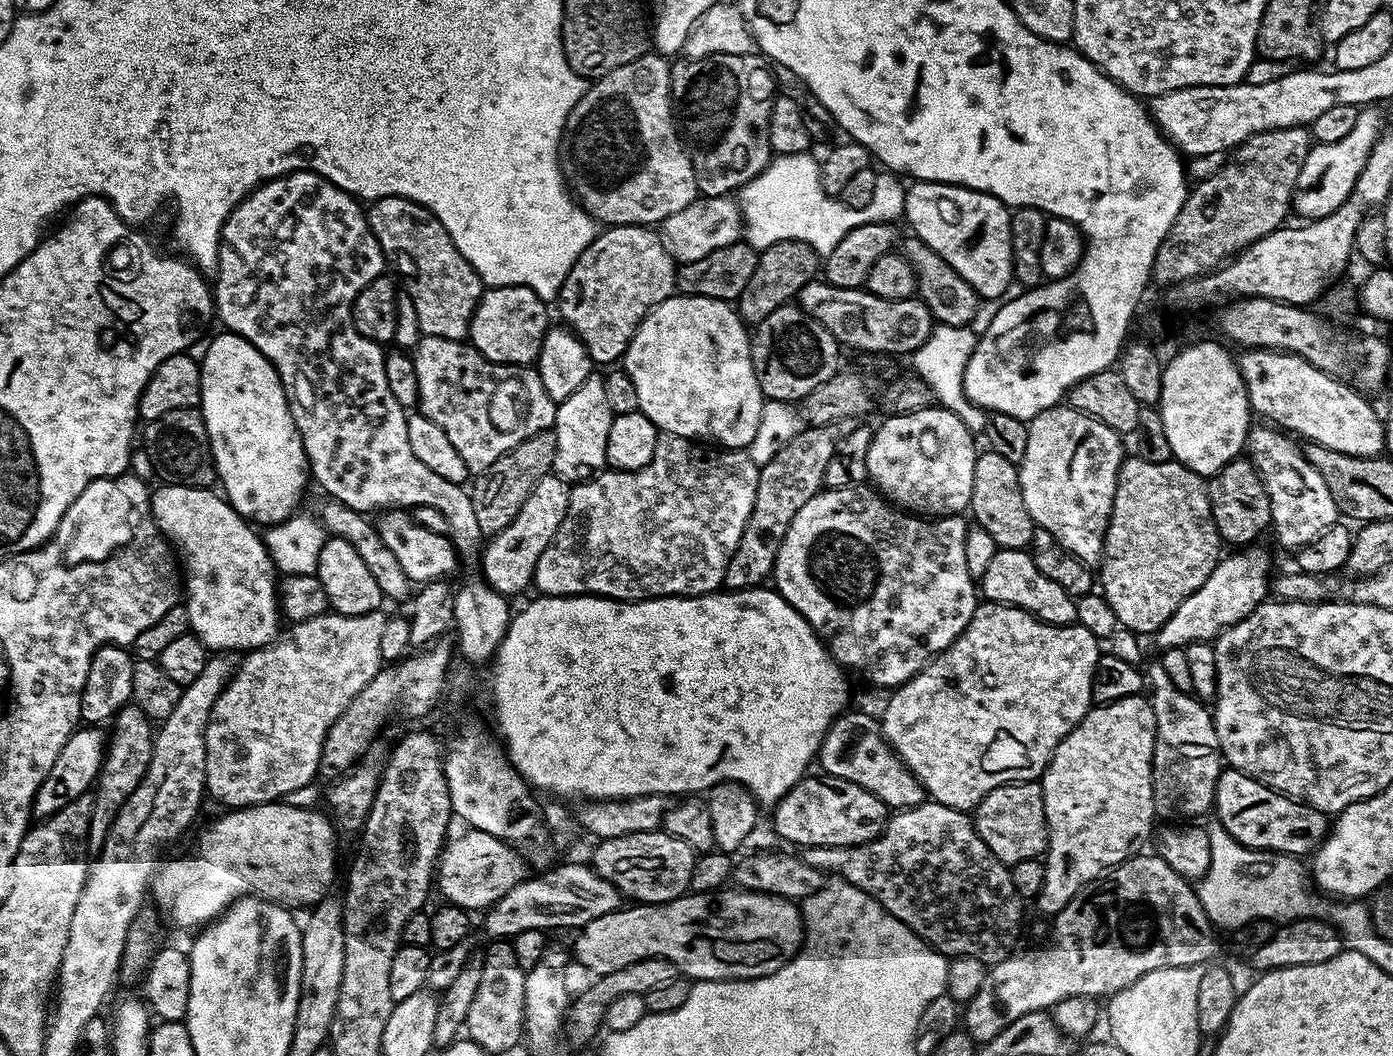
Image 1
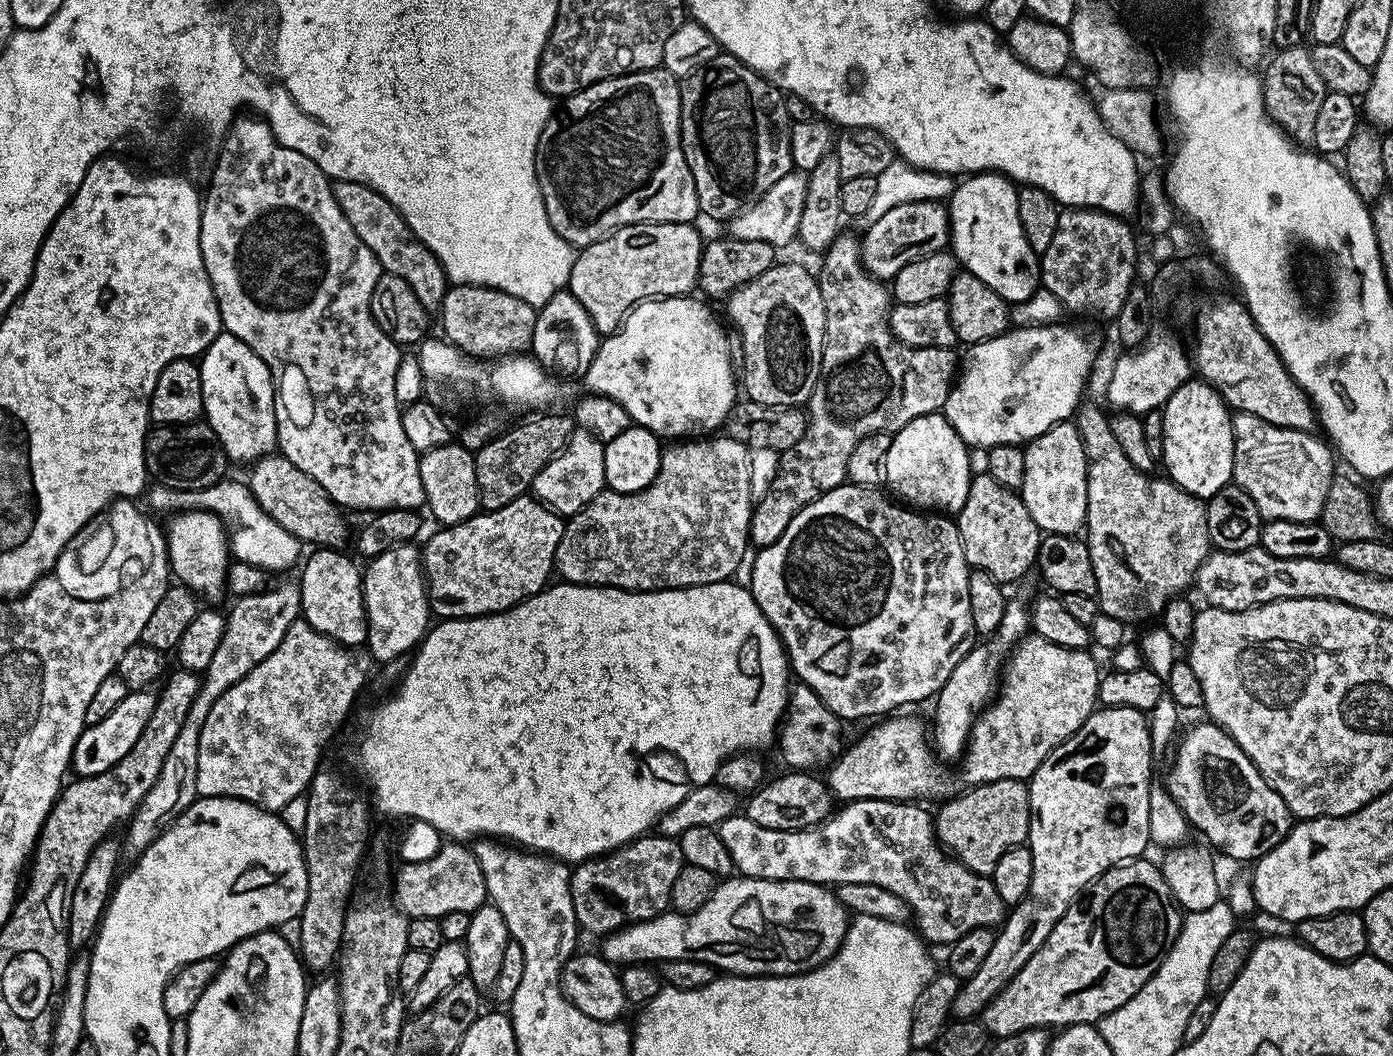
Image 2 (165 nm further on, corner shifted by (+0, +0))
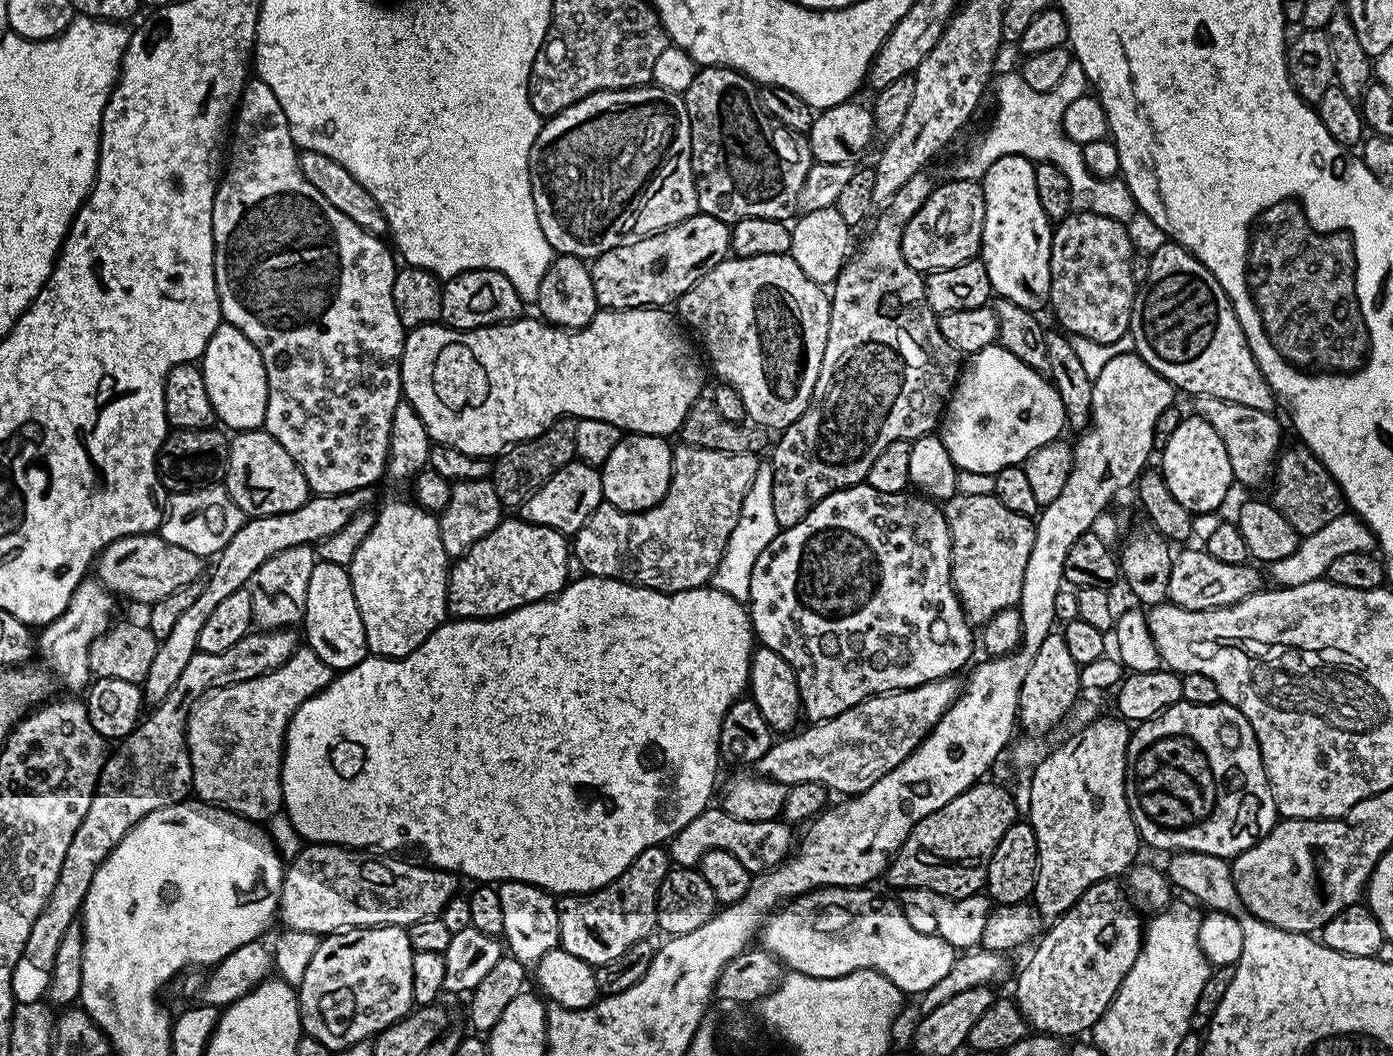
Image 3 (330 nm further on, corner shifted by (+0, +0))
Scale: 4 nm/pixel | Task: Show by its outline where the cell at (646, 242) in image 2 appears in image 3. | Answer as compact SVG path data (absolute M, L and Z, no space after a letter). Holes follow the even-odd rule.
M697 214L652 236L606 250L590 264L596 303L604 310L671 305L702 274L729 259L731 247L732 229L725 221Z

